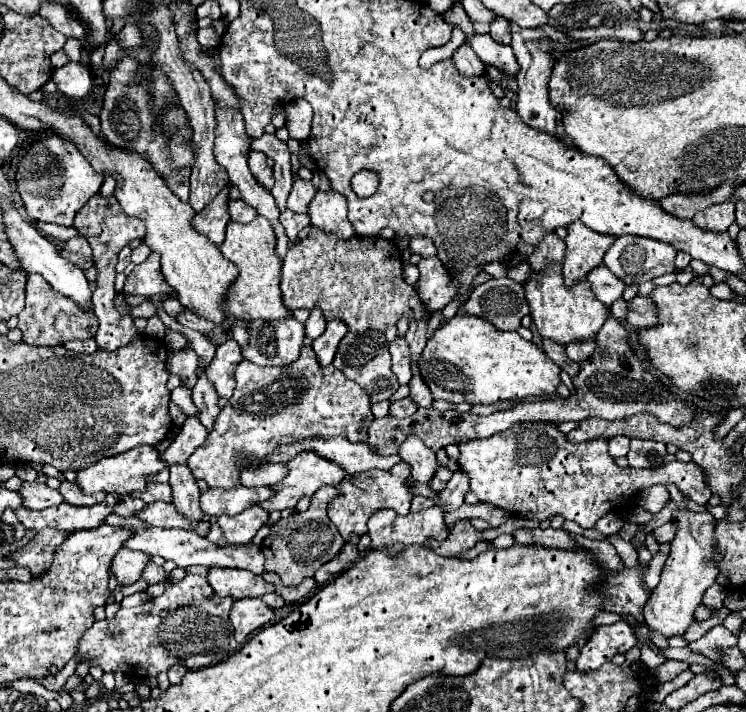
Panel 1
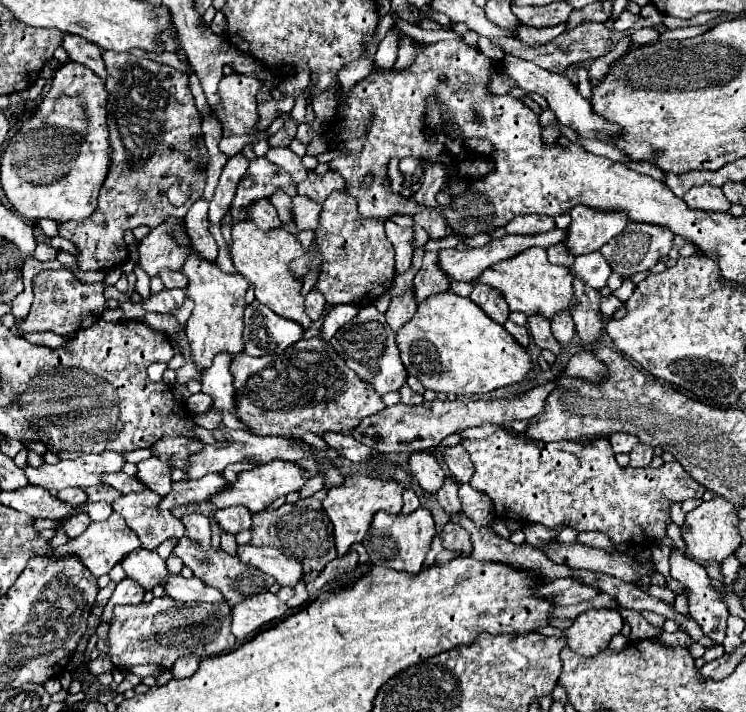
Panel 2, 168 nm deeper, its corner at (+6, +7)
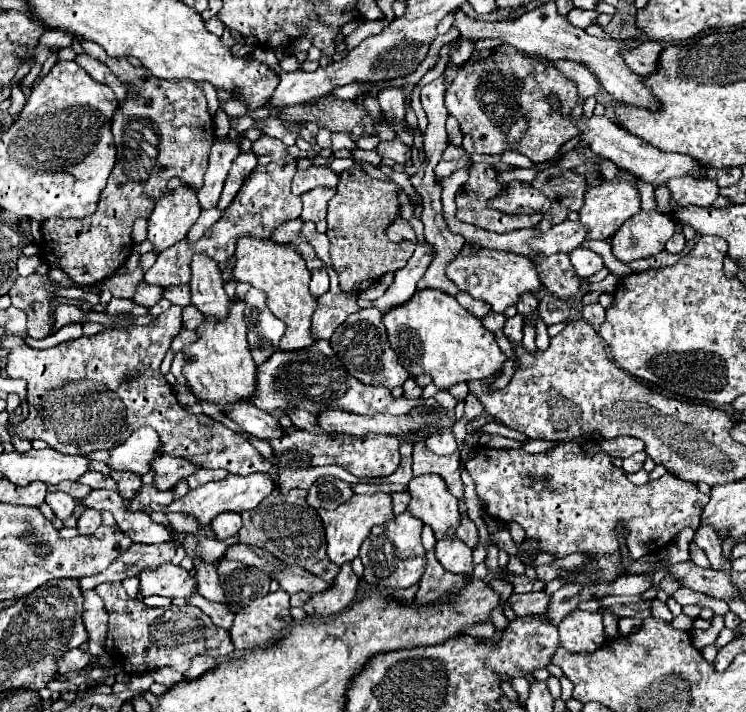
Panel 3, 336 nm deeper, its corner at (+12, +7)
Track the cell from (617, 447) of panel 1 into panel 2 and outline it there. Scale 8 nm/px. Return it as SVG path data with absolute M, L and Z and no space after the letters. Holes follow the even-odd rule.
M614 433L614 435L610 437L610 443L612 443L612 449L614 449L616 453L630 453L640 441L638 441L638 437L632 435L632 433Z

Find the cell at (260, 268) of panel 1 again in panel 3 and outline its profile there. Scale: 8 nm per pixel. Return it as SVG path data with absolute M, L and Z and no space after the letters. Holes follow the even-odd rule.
M240 237L236 243L236 265L234 265L234 279L236 281L246 281L252 287L260 289L266 293L266 305L270 311L282 319L288 329L284 337L280 339L280 349L302 349L314 343L310 337L310 317L312 311L316 309L316 299L308 291L310 283L310 271L306 269L306 261L302 259L300 251L296 245L280 245L274 243L272 239L260 241L258 237Z

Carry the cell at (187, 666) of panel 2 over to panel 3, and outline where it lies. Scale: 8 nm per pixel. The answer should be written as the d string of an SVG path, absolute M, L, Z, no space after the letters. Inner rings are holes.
M196 655L196 657L192 657L190 669L184 673L184 677L186 679L198 679L200 675L204 675L206 671L210 671L214 667L216 667L216 659L208 657L208 655Z

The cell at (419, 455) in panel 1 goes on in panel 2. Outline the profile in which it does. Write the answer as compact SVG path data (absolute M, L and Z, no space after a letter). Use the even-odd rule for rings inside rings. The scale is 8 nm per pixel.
M414 453L410 457L410 471L414 471L414 477L422 489L422 495L426 497L436 497L438 489L446 481L442 467L438 465L436 457L430 453Z

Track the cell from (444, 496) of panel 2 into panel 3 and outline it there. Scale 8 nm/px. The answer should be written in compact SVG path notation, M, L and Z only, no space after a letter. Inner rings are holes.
M460 517L460 523L456 527L456 537L462 539L468 547L474 547L478 543L478 529L470 521L470 517Z

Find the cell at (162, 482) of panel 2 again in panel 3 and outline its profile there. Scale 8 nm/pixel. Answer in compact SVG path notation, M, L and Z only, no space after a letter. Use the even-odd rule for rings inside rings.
M112 471L110 477L120 485L120 495L126 497L126 499L132 499L136 497L136 493L140 491L142 487L142 477L136 475L136 473L128 473L128 471Z

